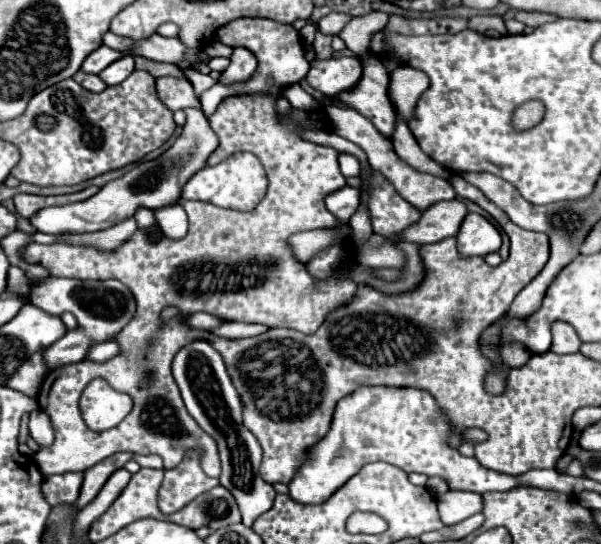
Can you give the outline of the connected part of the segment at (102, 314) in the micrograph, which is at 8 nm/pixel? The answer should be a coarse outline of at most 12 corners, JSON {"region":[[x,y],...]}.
{"region":[[48,278],[30,300],[78,326],[46,350],[48,368],[84,360],[136,312],[118,280]]}

